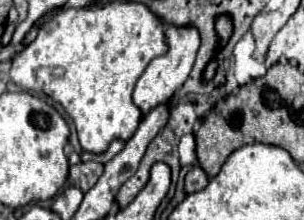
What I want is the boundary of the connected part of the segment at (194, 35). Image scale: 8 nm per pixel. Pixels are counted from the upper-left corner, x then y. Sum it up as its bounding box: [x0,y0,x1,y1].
[132,26,200,116]

